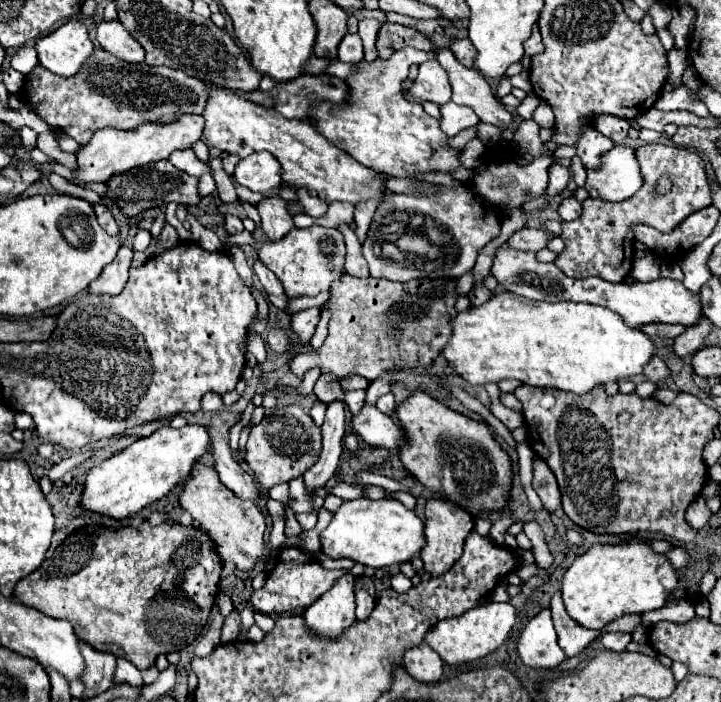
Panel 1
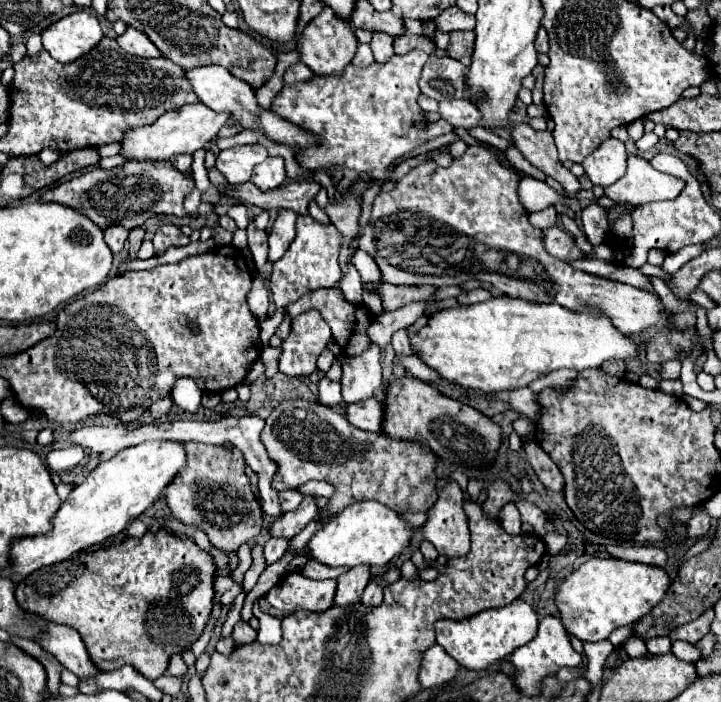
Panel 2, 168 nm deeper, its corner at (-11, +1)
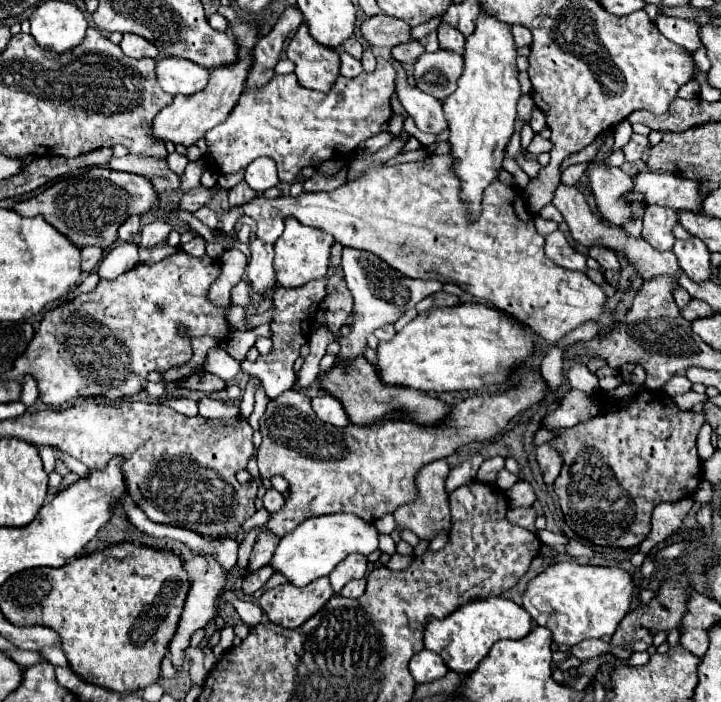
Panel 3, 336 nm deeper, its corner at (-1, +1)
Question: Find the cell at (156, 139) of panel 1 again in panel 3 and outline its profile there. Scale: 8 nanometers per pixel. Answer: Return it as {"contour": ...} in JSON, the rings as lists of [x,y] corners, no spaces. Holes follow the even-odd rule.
{"contour":[[[218,7],[218,13],[224,15],[230,25],[232,25],[232,31],[234,31],[234,37],[238,39],[238,45],[240,45],[240,51],[238,51],[238,61],[234,65],[228,65],[228,67],[218,67],[218,69],[212,69],[210,71],[210,83],[204,91],[196,93],[196,95],[176,95],[172,105],[168,105],[162,113],[156,115],[154,123],[152,123],[152,135],[154,139],[158,141],[172,141],[174,145],[184,145],[184,147],[190,147],[190,145],[196,145],[200,139],[204,139],[206,131],[210,131],[212,127],[216,127],[218,123],[224,123],[226,117],[230,115],[230,111],[234,109],[234,105],[238,103],[240,99],[240,93],[244,89],[244,81],[246,81],[246,75],[248,75],[248,69],[252,65],[252,47],[256,45],[256,27],[242,21],[240,17],[236,17],[234,9],[230,7]]]}

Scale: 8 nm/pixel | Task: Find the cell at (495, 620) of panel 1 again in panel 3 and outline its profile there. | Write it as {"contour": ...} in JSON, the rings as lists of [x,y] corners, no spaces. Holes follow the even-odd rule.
{"contour":[[[488,597],[466,603],[446,619],[428,619],[424,627],[424,647],[438,653],[456,673],[472,673],[500,639],[522,639],[532,631],[532,619],[526,609],[504,597]]]}

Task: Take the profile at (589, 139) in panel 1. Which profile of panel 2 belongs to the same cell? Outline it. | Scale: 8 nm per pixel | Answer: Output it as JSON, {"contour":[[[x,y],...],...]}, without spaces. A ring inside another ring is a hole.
{"contour":[[[612,137],[606,139],[592,155],[582,161],[582,167],[594,185],[608,187],[616,183],[626,171],[624,143]]]}

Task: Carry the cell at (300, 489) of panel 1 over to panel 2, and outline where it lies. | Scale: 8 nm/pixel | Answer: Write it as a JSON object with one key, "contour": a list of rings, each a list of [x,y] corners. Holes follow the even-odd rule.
{"contour":[[[290,489],[290,491],[280,491],[280,509],[286,513],[286,511],[294,511],[300,501],[302,501],[302,495],[296,491],[296,489]]]}

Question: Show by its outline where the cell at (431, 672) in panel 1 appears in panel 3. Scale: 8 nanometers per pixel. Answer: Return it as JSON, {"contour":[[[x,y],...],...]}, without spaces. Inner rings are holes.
{"contour":[[[422,649],[410,659],[410,673],[414,681],[420,685],[420,683],[432,683],[436,679],[442,679],[448,673],[448,669],[438,653]]]}

